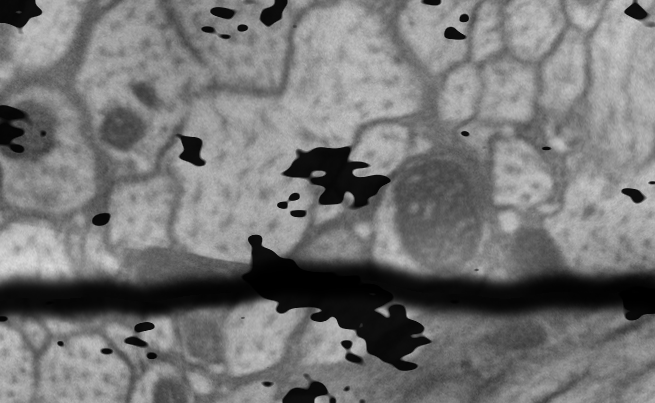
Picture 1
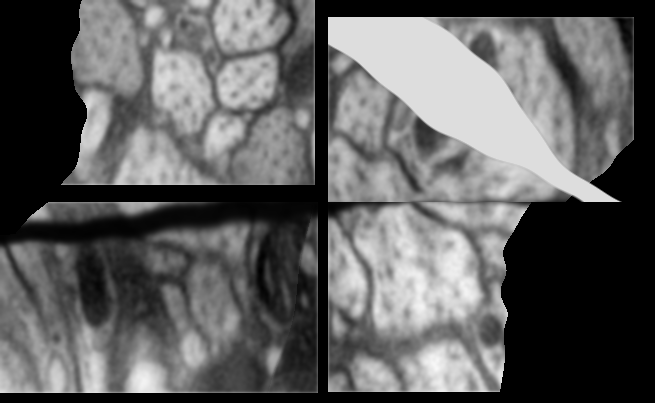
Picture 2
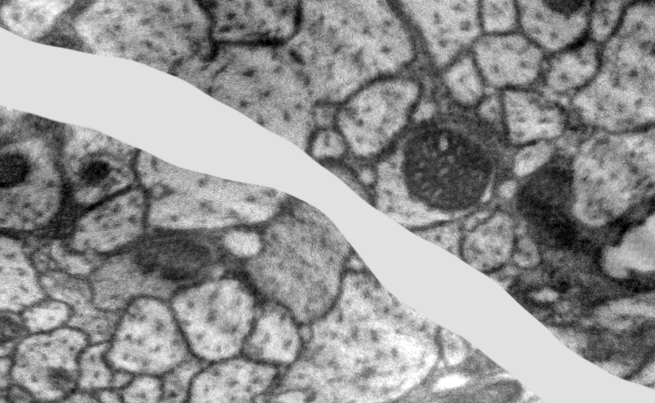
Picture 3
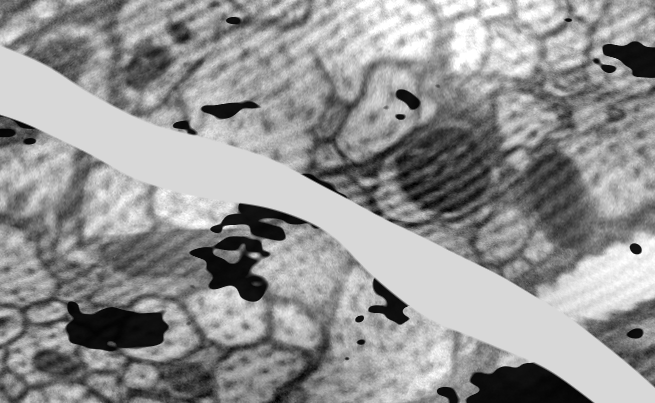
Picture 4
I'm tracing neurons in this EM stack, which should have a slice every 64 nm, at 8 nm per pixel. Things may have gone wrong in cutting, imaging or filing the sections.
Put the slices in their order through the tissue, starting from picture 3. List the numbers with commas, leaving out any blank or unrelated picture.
3, 2, 1, 4

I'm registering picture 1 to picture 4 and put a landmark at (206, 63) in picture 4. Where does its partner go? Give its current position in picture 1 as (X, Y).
(185, 129)

